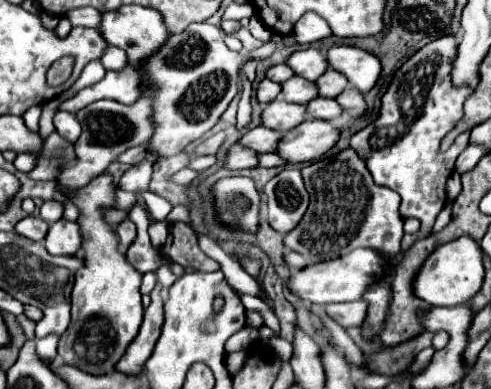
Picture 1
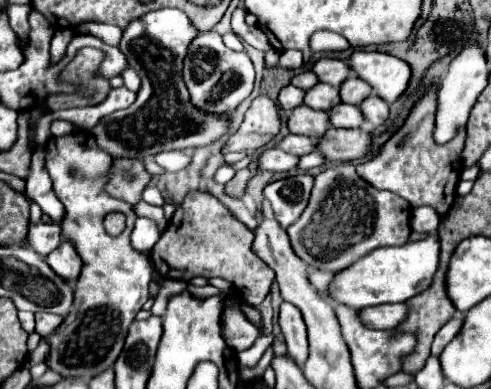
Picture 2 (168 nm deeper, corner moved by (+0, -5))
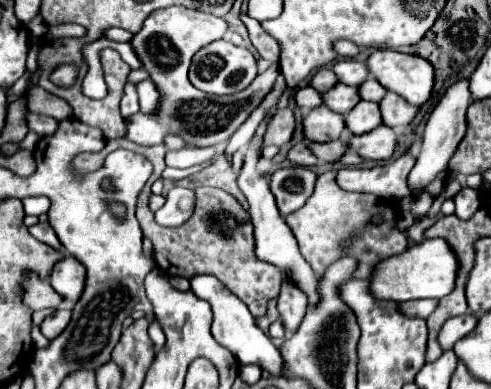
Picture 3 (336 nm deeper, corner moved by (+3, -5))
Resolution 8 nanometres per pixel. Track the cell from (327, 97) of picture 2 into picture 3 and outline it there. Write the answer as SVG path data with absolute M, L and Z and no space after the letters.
M337 84L329 92L323 92L321 96L323 96L323 104L337 114L347 114L349 108L353 108L359 102L357 88L345 84Z

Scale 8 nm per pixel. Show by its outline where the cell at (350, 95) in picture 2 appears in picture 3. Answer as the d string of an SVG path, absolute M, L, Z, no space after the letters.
M369 76L369 80L365 80L365 84L359 86L361 92L361 100L369 100L369 102L379 102L385 96L385 88L381 84L377 84L375 78Z

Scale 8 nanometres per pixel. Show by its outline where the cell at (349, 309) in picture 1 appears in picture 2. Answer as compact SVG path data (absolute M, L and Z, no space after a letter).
M382 304L376 308L360 310L360 318L364 320L364 324L368 328L394 330L396 326L400 326L406 320L408 312L410 312L408 304Z

